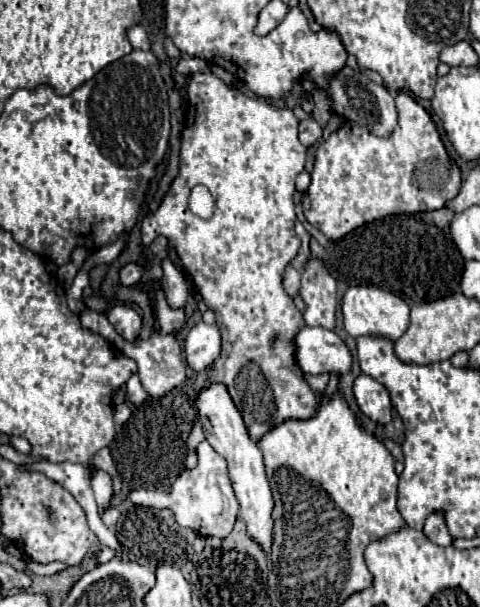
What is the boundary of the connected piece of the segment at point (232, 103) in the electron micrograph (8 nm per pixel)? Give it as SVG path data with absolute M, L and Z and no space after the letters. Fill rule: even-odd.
M201 72L201 74L193 74L191 76L191 82L187 86L187 98L188 98L188 115L186 116L185 127L183 134L181 134L181 154L179 154L179 174L177 178L173 180L169 192L165 194L163 202L159 204L159 208L155 212L149 212L145 218L143 218L143 224L141 224L141 242L143 246L149 246L157 236L165 236L169 240L169 244L177 250L185 270L189 272L189 276L193 278L195 286L199 288L201 296L203 296L203 302L207 304L207 308L211 308L217 316L217 324L219 324L219 330L221 330L221 336L223 336L223 348L221 348L221 356L213 362L211 370L209 370L209 380L211 382L221 382L227 386L235 406L239 408L243 420L245 420L245 426L249 430L249 436L257 442L267 430L271 430L273 426L281 424L283 420L287 418L299 418L299 420L305 420L305 418L311 418L317 410L317 398L313 394L313 390L307 386L307 382L303 380L303 372L299 370L299 366L295 364L295 346L293 346L293 336L297 334L297 330L301 330L305 326L303 322L303 316L301 312L297 310L297 306L293 304L293 300L285 294L283 286L281 286L281 276L283 276L283 270L285 266L293 260L293 256L297 254L299 250L299 238L295 236L295 202L293 202L293 194L295 194L295 176L299 172L303 172L305 168L305 156L307 156L307 148L299 142L297 138L297 118L295 114L289 110L289 108L281 108L281 106L275 106L263 98L251 98L251 96L245 96L241 90L237 88L231 88L227 86L223 80L219 80L215 74L211 72ZM195 184L205 184L211 194L219 200L219 208L215 212L215 216L209 220L207 226L201 226L201 218L193 216L189 210L187 210L187 196L189 196L189 190L195 186Z

